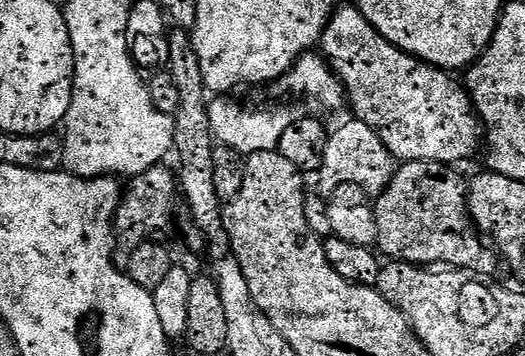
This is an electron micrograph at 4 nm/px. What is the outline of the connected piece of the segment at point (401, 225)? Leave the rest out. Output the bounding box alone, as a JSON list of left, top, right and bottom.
[371,163,494,277]

